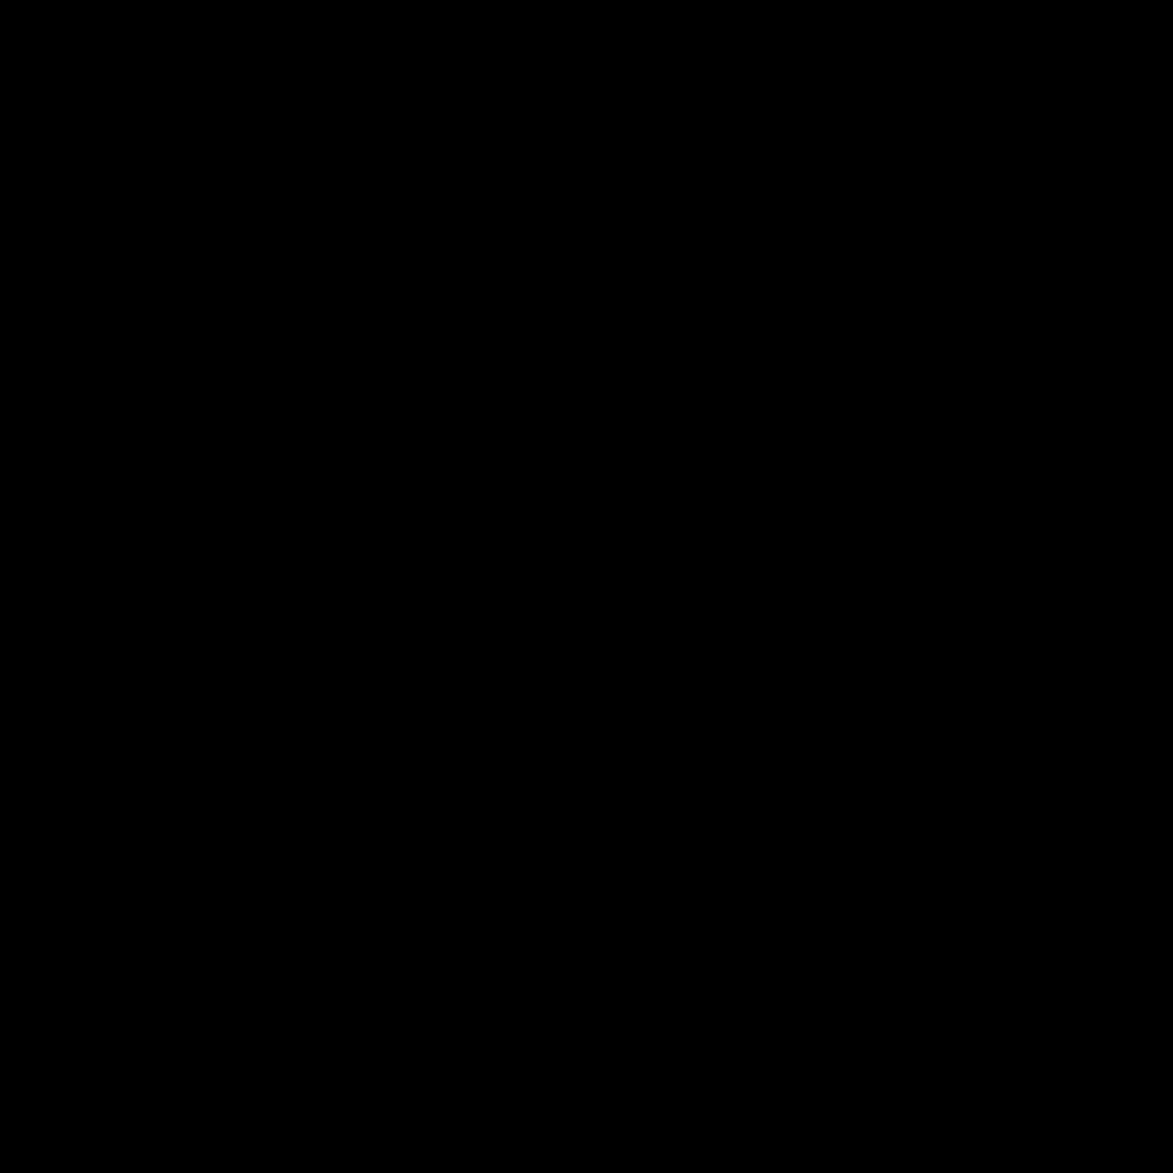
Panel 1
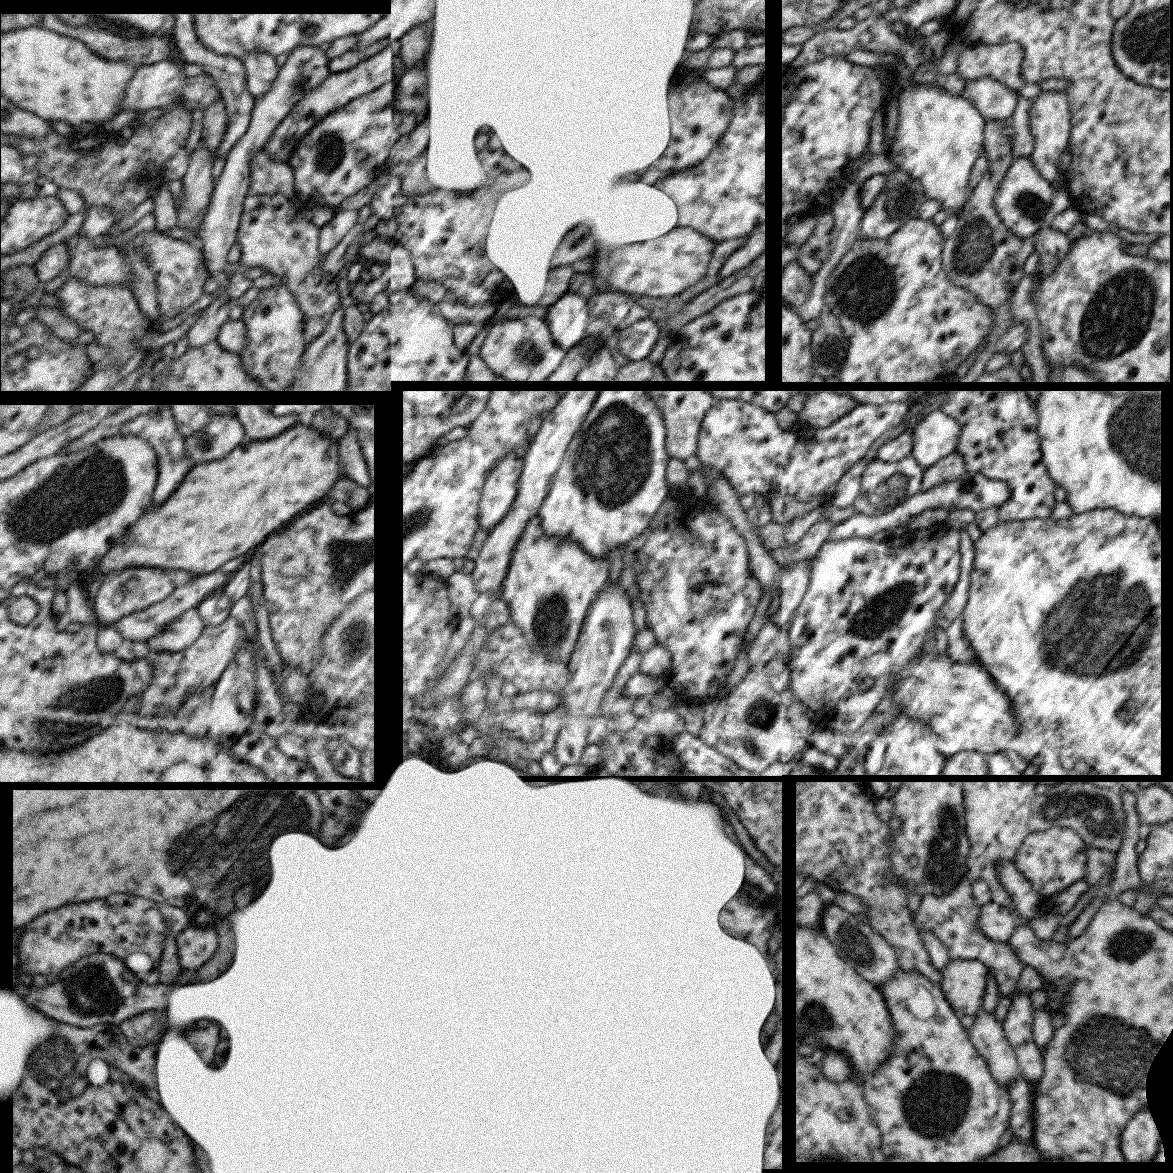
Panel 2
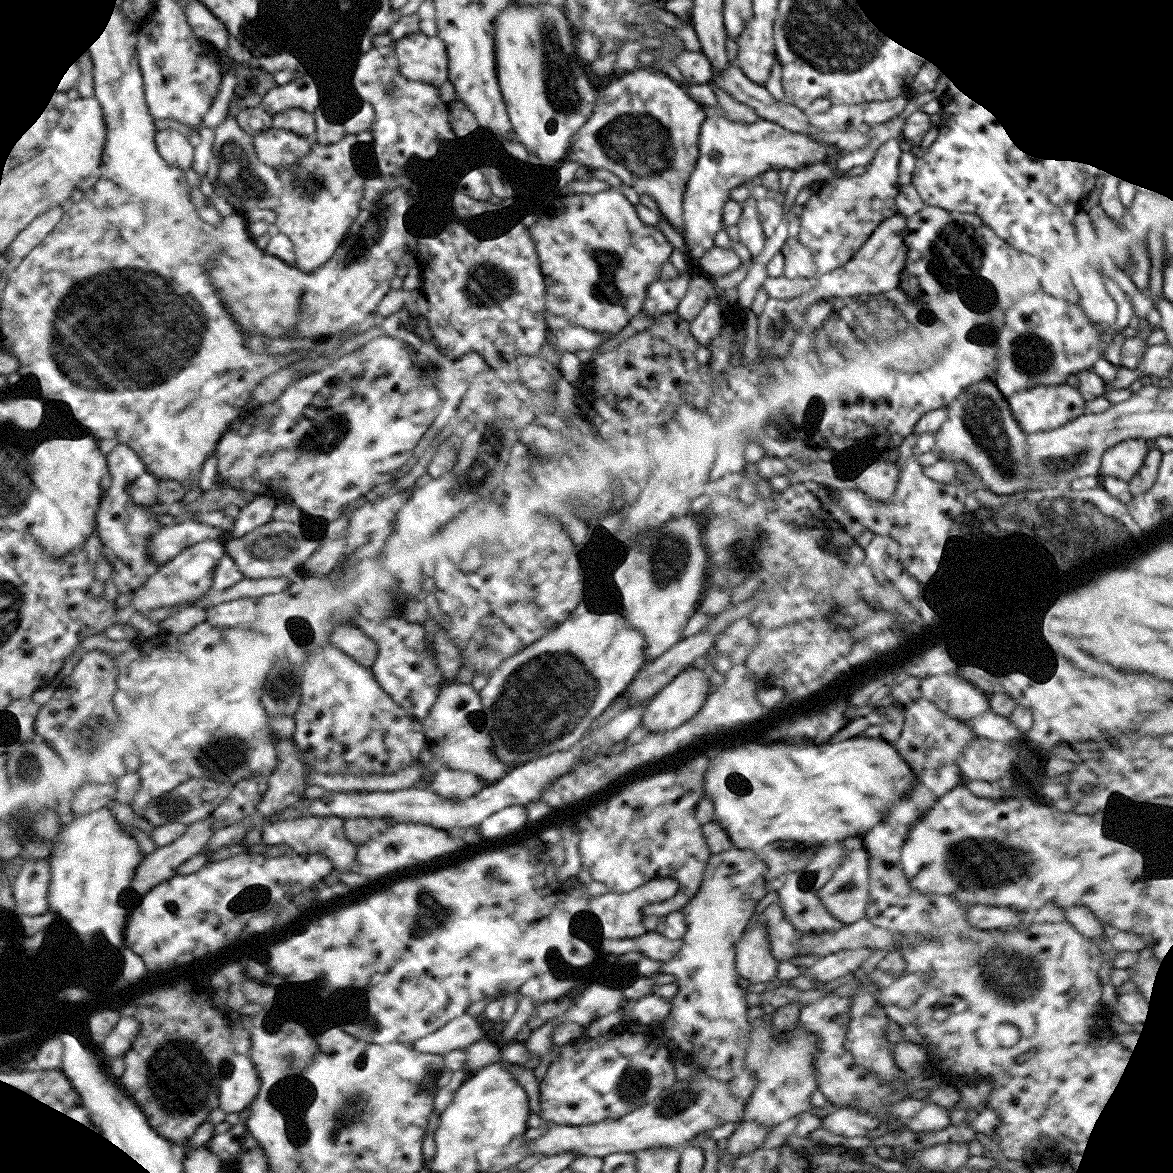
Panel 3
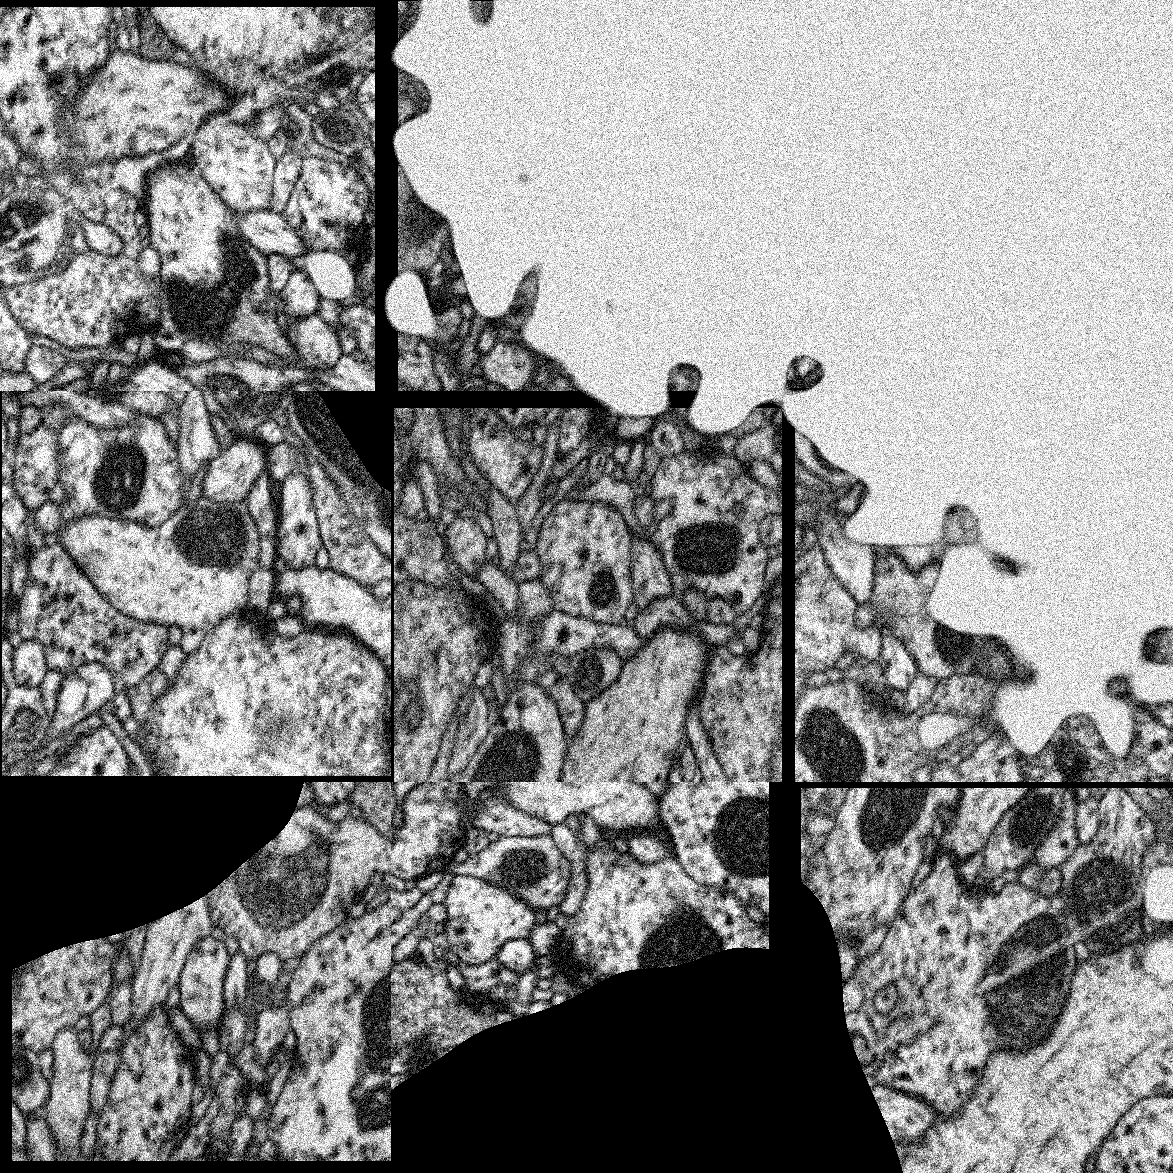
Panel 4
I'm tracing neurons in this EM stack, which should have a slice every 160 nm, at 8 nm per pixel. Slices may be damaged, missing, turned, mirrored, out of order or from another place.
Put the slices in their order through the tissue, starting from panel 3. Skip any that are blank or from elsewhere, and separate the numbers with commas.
3, 2, 4

